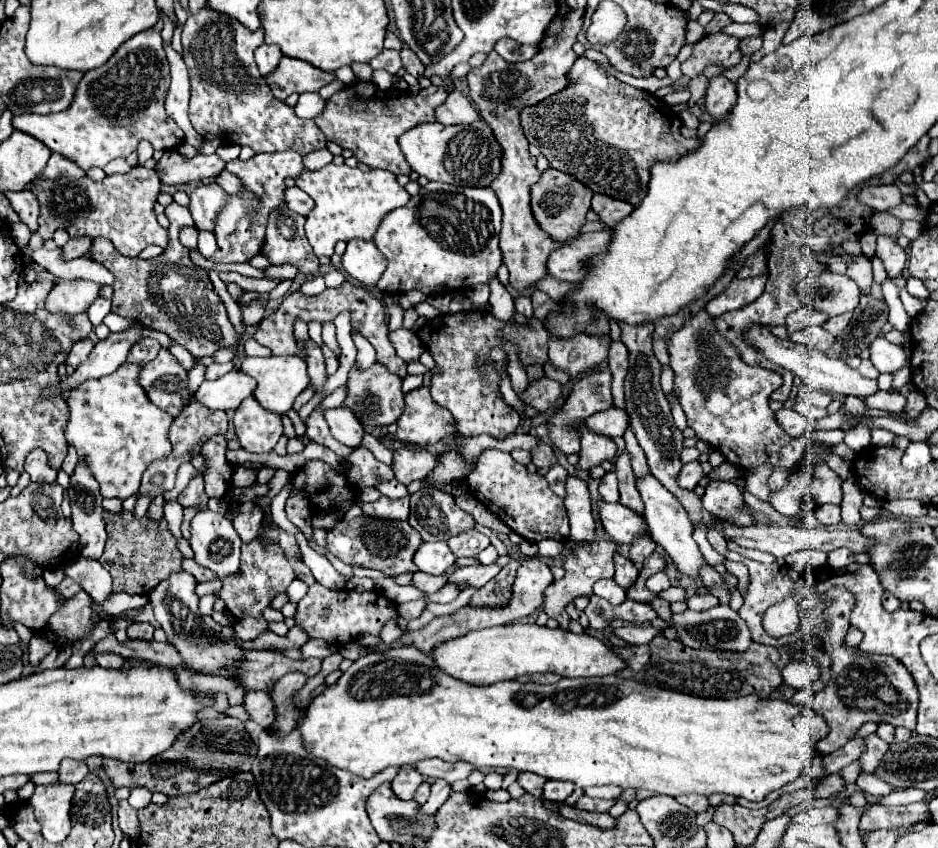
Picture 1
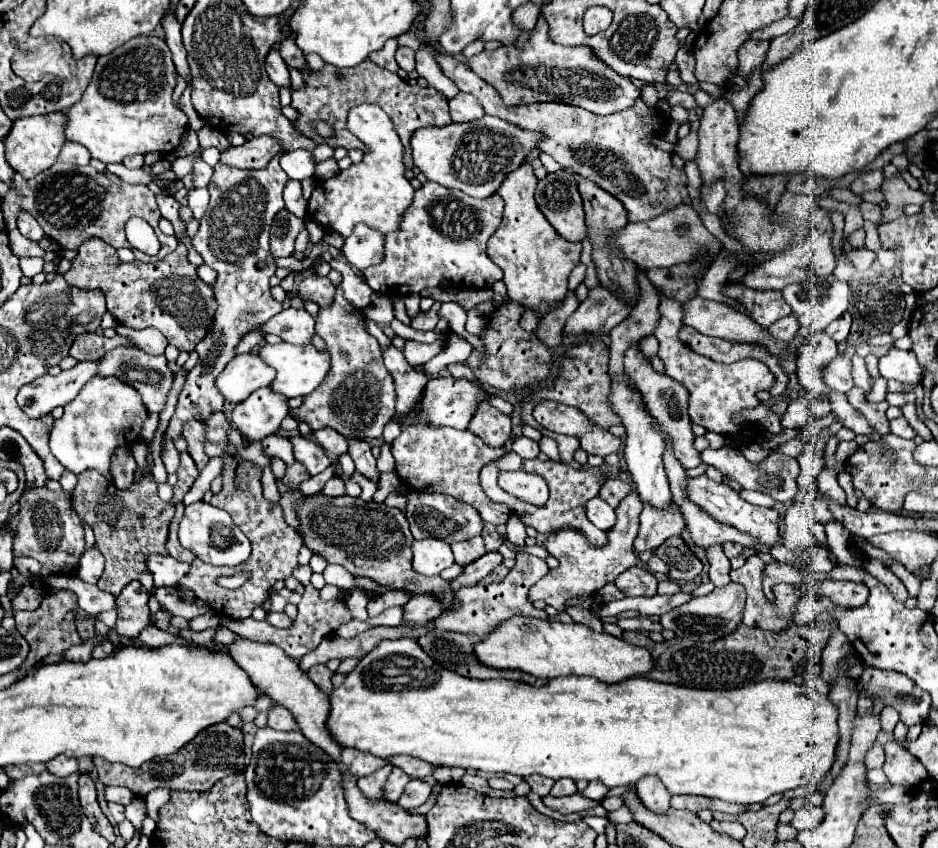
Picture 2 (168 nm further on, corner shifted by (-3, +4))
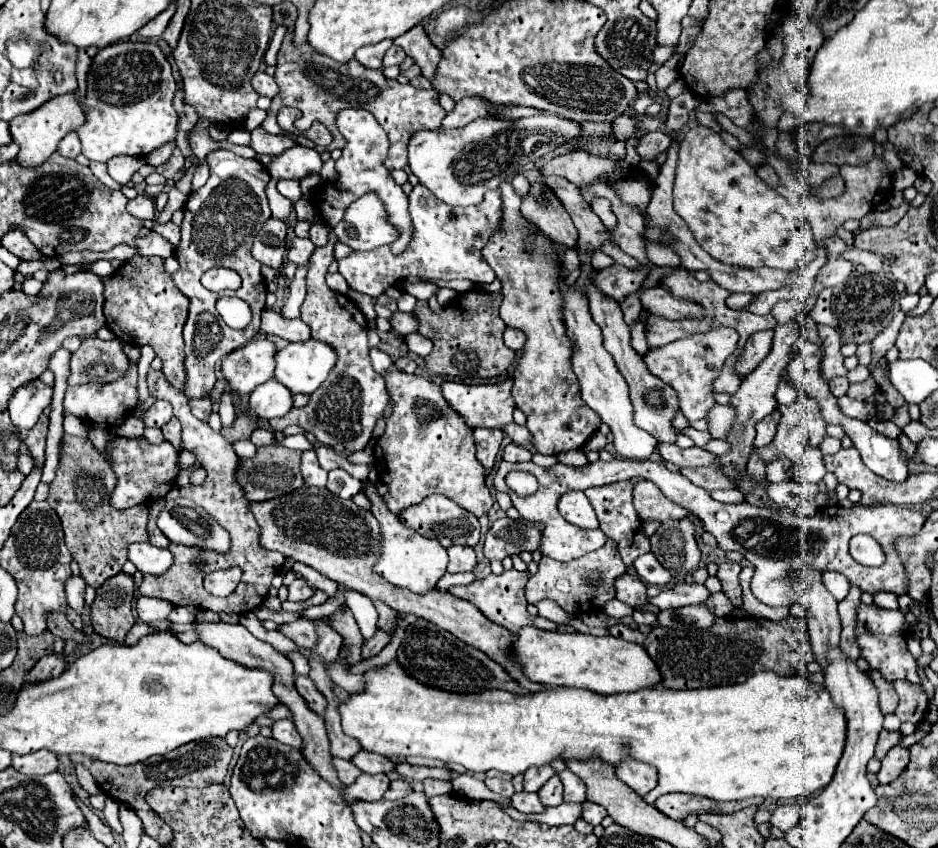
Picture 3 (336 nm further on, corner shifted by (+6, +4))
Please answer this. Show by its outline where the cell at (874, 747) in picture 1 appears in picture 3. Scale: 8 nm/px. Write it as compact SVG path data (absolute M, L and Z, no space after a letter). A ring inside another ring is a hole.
M895 746L887 752L887 756L881 760L881 770L877 772L877 778L881 784L893 782L901 770L909 764L909 750L905 746Z

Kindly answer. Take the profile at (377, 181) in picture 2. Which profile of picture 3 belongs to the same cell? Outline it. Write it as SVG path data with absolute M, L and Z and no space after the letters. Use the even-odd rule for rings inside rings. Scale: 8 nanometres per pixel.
M341 110L336 119L336 126L339 128L339 132L345 136L347 146L343 148L343 156L337 160L337 174L339 174L337 184L323 186L321 200L319 200L321 214L325 214L325 218L329 218L329 222L337 224L343 218L345 208L353 200L357 200L361 194L365 194L369 190L377 190L379 198L385 202L391 222L401 230L401 238L397 238L397 242L391 244L393 254L401 254L413 236L413 222L411 222L411 216L407 210L407 196L403 194L401 186L397 186L393 182L393 178L389 176L389 170L383 166L385 150L389 150L389 140L385 138L385 132L381 130L381 126L377 126L377 120L367 110Z

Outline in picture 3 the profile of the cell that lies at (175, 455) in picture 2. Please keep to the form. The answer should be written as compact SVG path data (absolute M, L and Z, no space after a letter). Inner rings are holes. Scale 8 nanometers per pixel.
M155 402L155 404L147 410L143 422L145 422L147 426L161 428L165 422L169 422L171 416L173 416L173 408L171 408L167 402Z

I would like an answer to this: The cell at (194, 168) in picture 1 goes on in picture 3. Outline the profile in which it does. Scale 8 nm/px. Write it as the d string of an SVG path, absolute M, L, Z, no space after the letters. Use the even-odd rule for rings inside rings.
M261 126L251 132L251 148L257 154L277 156L277 154L281 154L287 148L293 148L293 146L297 146L297 142L293 138L289 138L289 136L273 136L273 134L265 132Z

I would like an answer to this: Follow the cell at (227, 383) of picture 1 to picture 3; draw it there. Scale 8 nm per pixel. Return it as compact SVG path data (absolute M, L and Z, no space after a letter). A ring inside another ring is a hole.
M259 336L241 350L225 356L223 374L227 378L227 386L237 394L247 394L259 384L271 380L275 370L275 352L275 344L265 336Z

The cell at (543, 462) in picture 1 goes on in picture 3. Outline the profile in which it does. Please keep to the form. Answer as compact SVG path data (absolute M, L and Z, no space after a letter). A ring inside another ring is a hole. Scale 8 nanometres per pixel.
M507 378L499 384L465 386L457 382L445 382L441 386L443 396L453 410L467 418L469 426L473 428L501 428L513 422L515 402L511 398L511 388L513 378Z

